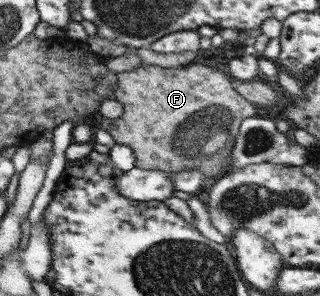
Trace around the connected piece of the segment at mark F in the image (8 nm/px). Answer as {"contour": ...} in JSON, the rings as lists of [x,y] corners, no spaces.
{"contour":[[[189,63],[177,68],[144,65],[136,71],[123,71],[119,73],[119,83],[114,93],[115,99],[124,105],[124,114],[117,119],[102,118],[100,125],[118,144],[134,150],[136,168],[144,170],[160,169],[166,173],[199,171],[205,177],[221,177],[224,165],[229,169],[228,157],[232,153],[239,124],[256,115],[256,106],[234,91],[226,72],[203,64]]]}

